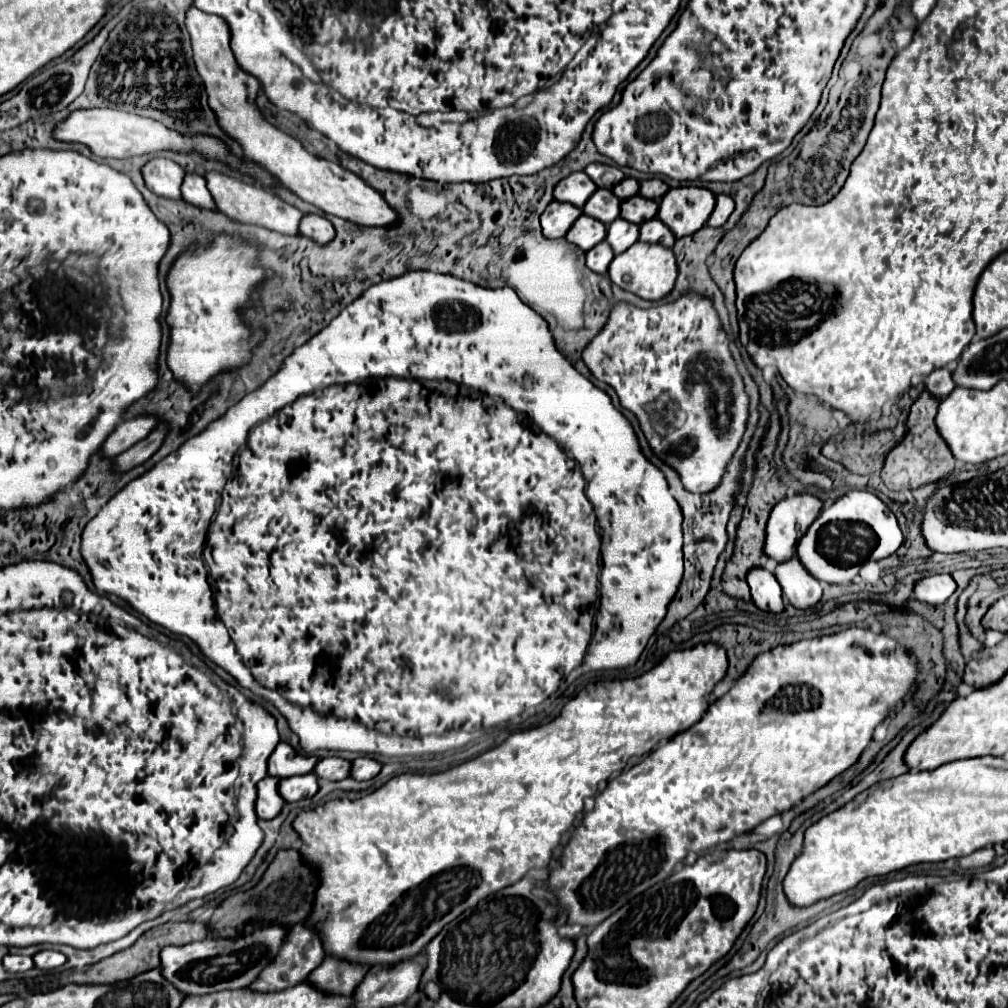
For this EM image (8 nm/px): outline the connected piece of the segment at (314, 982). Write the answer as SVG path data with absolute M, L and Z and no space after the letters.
M324 958L324 962L310 972L308 984L324 994L350 996L364 974L366 970L362 970L362 966L342 966L342 962L334 962L334 958Z

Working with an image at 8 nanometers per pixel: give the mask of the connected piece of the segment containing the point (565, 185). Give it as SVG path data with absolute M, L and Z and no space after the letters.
M574 172L554 186L554 198L558 202L568 202L582 208L586 200L594 194L594 190L594 182L584 172Z

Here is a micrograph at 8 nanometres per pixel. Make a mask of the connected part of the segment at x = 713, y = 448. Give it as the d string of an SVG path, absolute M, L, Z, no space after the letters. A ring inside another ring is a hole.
M686 294L674 304L662 304L648 310L640 310L636 306L620 302L610 312L602 334L598 334L598 338L594 338L590 346L586 346L586 354L582 354L582 358L598 380L610 384L616 390L622 408L636 414L654 454L658 454L668 466L678 470L686 490L702 494L718 486L722 472L744 434L748 418L748 396L730 356L728 338L710 300L698 294ZM660 396L662 404L652 406Z

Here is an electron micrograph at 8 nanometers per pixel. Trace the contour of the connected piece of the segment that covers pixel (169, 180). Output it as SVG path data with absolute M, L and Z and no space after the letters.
M152 158L142 168L142 176L144 176L146 186L154 194L170 198L170 200L182 198L180 196L180 186L182 186L182 180L184 180L186 172L176 162L168 160L168 158Z

